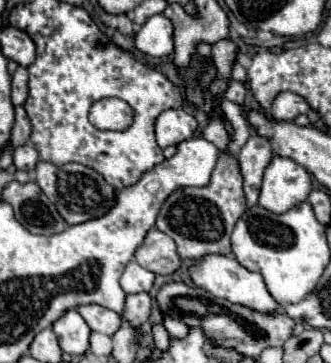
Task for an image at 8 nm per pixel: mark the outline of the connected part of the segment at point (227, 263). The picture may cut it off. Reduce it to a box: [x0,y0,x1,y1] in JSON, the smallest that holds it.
[188,255,278,313]

